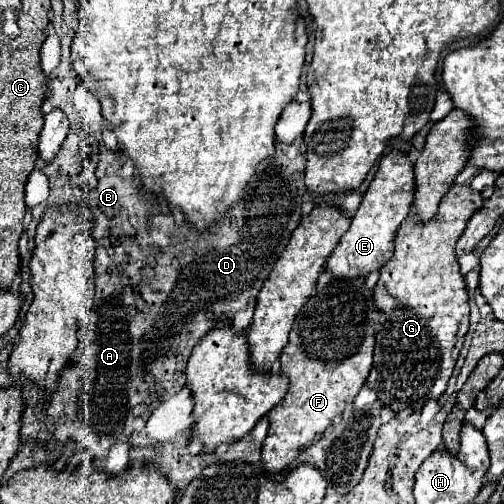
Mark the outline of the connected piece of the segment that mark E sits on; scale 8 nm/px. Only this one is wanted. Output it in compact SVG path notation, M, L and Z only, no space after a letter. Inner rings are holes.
M392 150L390 154L382 156L378 172L374 174L368 190L364 192L362 204L354 214L348 232L340 238L338 246L334 248L326 262L326 272L330 272L332 278L356 280L368 276L374 270L380 270L392 256L394 232L408 216L412 200L414 200L412 162L408 160L406 154Z

